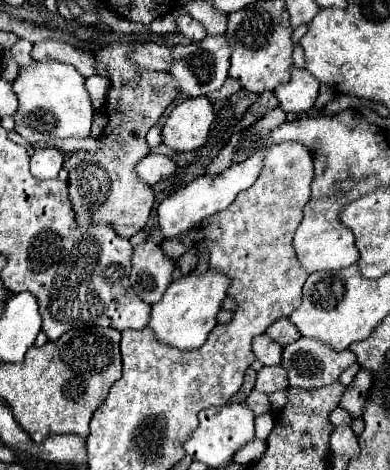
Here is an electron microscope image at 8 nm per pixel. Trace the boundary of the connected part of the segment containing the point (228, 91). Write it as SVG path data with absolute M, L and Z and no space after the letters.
M227 78L225 84L223 84L219 90L215 90L213 94L209 94L207 98L209 98L211 102L215 102L215 100L221 100L221 98L229 98L231 94L235 94L235 92L239 92L239 90L241 90L241 84L239 84L235 78Z

